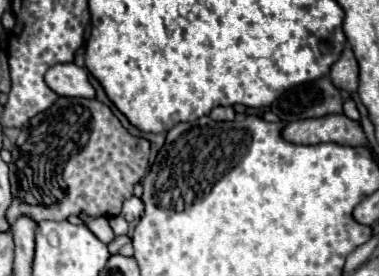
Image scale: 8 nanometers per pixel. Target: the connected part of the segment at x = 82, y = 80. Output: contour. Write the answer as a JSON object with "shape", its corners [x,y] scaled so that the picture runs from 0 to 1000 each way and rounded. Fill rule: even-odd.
{"shape":[[[195,228],[132,243],[121,264],[121,301],[137,330],[148,330],[164,351],[253,351],[253,330],[232,293],[232,264]]]}

